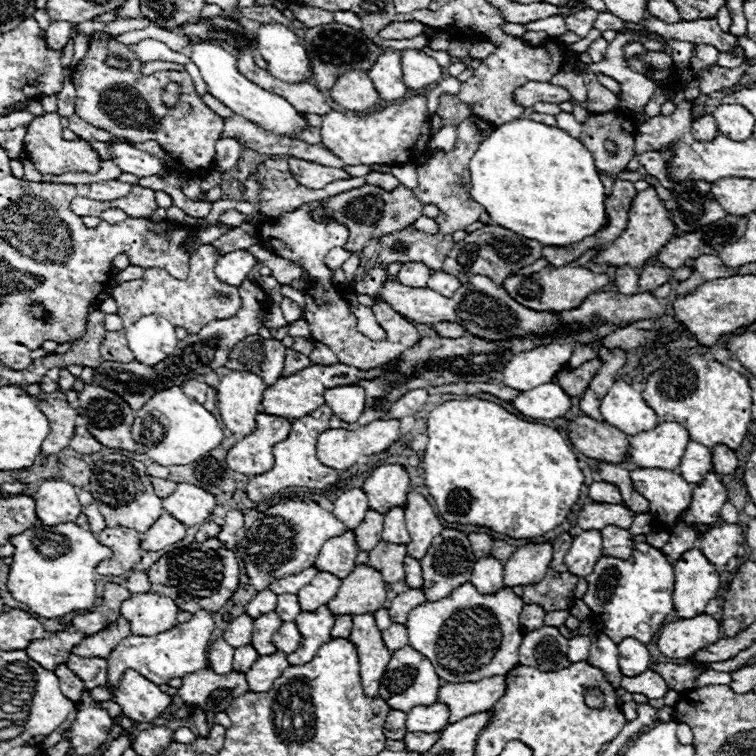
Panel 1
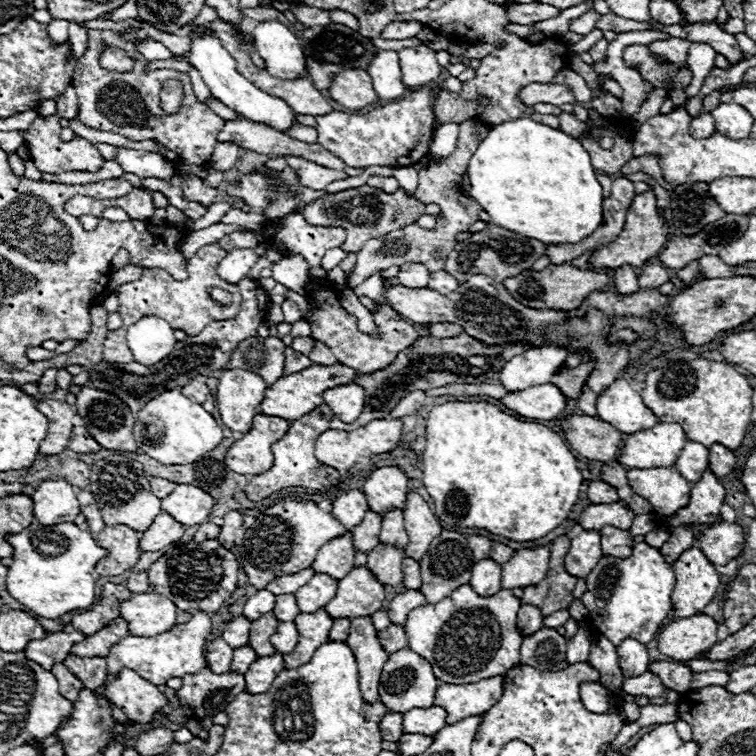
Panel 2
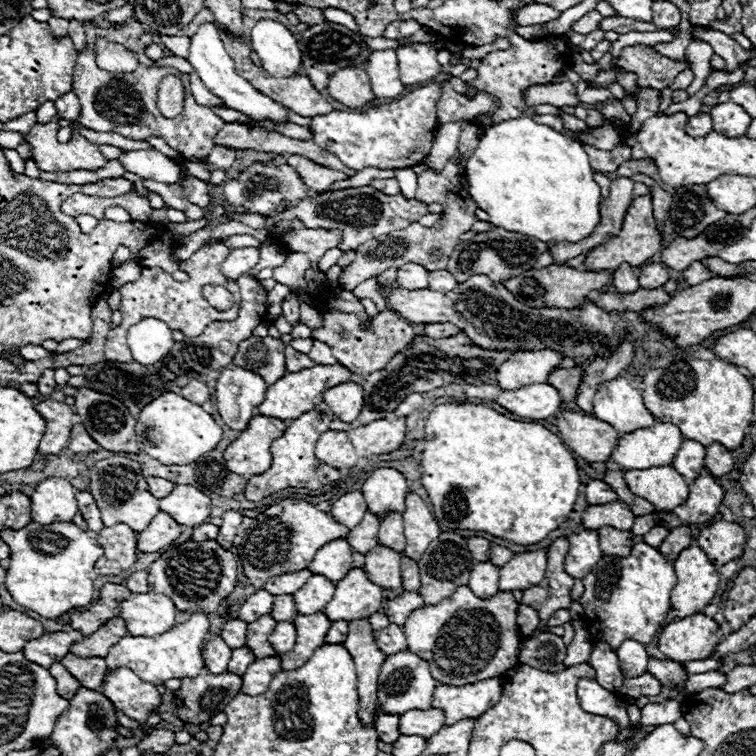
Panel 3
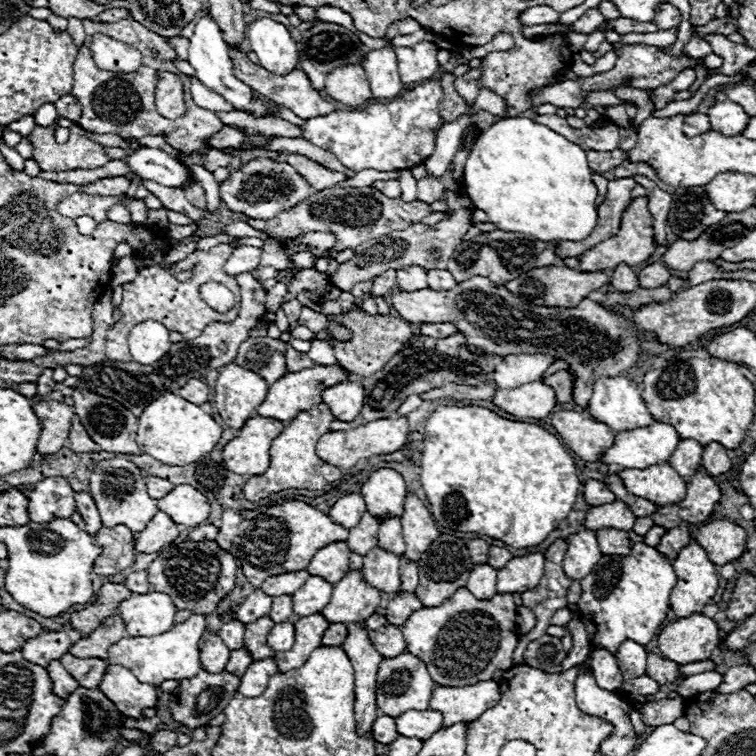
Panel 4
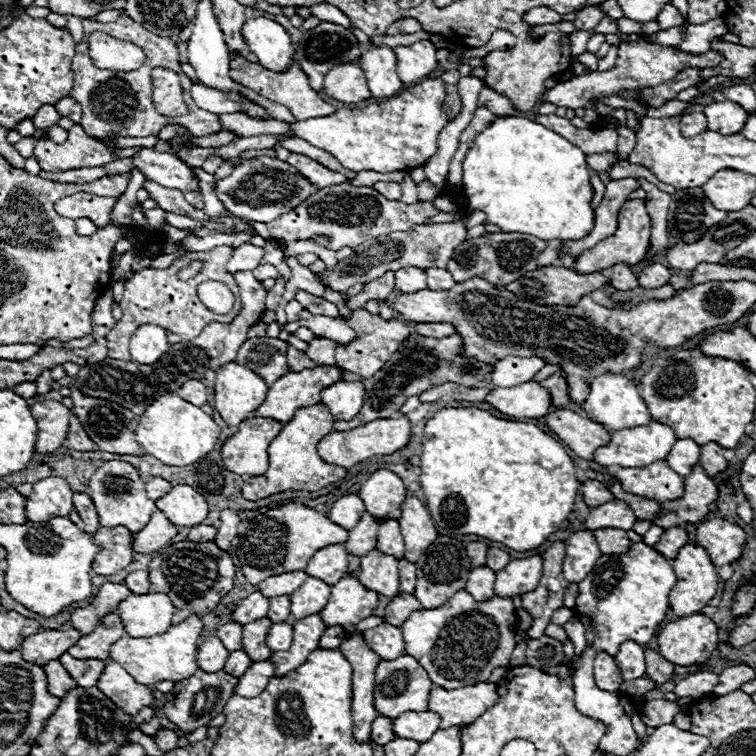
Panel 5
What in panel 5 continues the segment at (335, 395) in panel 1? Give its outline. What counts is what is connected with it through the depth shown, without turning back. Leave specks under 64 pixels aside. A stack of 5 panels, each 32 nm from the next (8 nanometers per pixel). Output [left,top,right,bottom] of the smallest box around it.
[322,380,364,420]

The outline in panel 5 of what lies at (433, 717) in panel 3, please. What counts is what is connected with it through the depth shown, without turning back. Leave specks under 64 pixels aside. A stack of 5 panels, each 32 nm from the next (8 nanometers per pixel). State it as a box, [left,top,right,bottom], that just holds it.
[392,710,440,742]

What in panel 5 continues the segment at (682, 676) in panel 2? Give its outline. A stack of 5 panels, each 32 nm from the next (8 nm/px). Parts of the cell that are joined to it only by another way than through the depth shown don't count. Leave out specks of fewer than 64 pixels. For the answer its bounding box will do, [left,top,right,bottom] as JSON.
[644,646,674,684]

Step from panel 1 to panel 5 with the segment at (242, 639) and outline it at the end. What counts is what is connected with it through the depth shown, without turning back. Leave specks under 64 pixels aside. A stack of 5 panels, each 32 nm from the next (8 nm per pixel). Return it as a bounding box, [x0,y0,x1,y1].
[216,622,242,652]

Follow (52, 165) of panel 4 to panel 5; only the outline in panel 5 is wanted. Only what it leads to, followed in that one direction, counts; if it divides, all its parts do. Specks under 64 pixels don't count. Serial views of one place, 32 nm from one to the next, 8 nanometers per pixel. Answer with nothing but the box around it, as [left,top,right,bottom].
[34,124,118,170]

